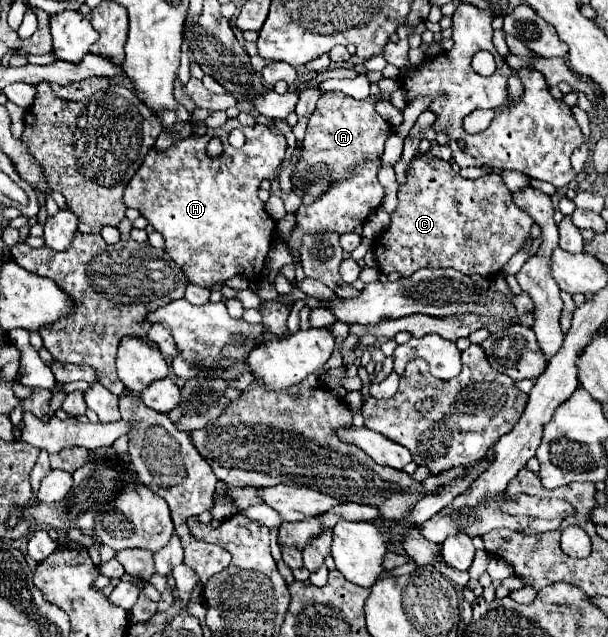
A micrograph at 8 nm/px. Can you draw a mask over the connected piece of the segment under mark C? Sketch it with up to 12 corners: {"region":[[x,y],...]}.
{"region":[[411,162],[383,274],[495,276],[533,218],[499,174]]}

